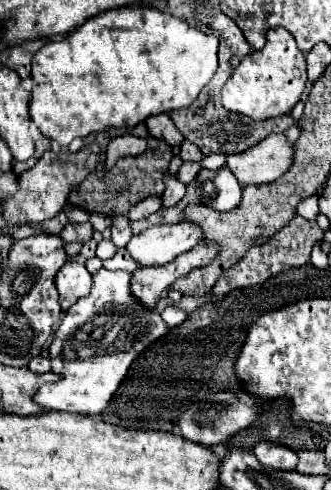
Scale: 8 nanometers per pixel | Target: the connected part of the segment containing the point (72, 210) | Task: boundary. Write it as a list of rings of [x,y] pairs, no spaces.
[[[66,207],[63,209],[68,220],[73,223],[84,223],[89,221],[90,213],[87,211],[83,211],[83,209],[79,209],[79,207]]]

